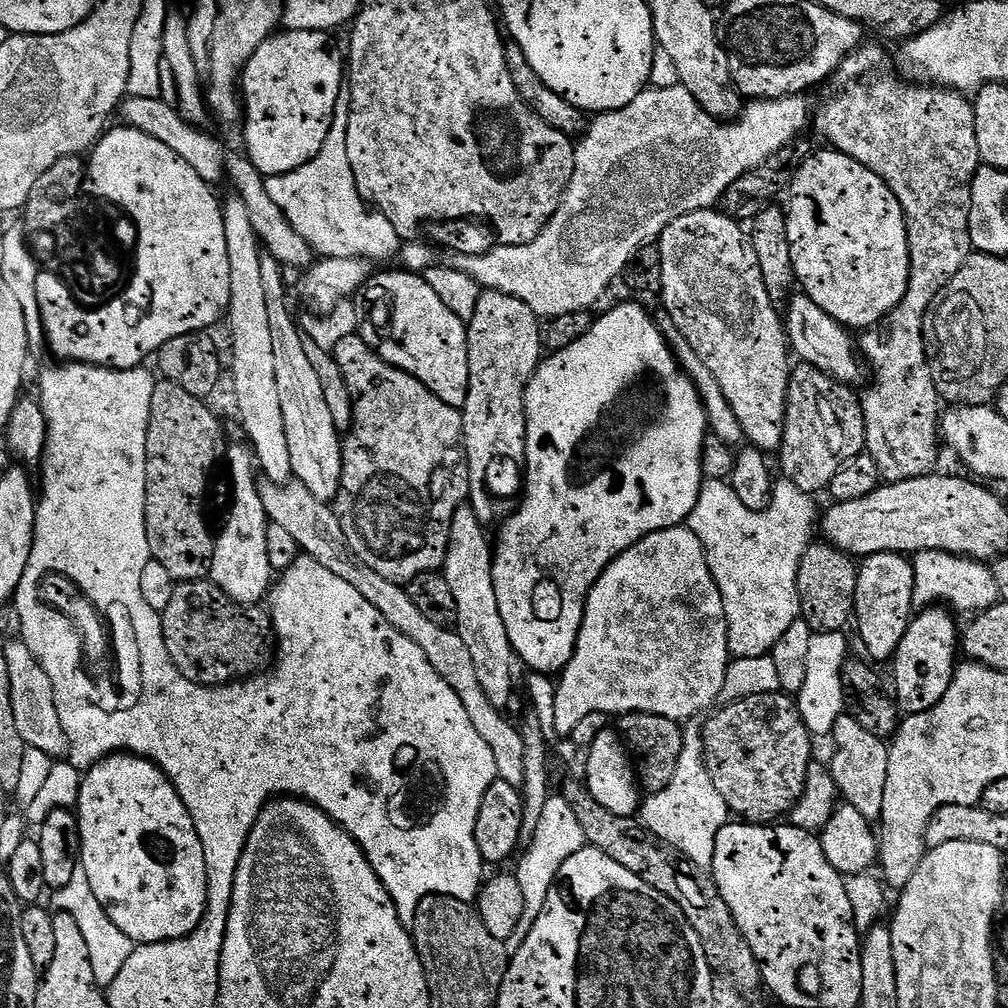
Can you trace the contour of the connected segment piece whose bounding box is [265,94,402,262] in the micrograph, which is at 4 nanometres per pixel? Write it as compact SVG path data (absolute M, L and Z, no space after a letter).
M341 94L322 150L318 150L316 157L306 162L306 166L298 166L298 170L267 177L265 192L284 212L290 226L312 245L313 253L324 258L358 258L369 262L388 260L395 252L397 255L401 251L402 241L387 218L369 207L354 182L354 170L350 170L350 158L346 158L349 114L350 98Z

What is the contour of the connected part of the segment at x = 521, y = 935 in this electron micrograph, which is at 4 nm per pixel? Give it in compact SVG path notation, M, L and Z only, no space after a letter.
M560 794L549 795L542 810L542 816L538 820L537 829L525 845L525 852L519 855L519 862L514 875L516 881L522 889L523 896L523 920L518 922L518 929L510 938L504 940L506 954L511 958L522 948L522 943L529 936L533 923L541 913L542 906L545 904L546 894L549 893L550 886L557 878L558 870L565 864L566 859L572 857L578 850L587 845L584 833L578 821L574 817L572 810L569 809L568 802Z

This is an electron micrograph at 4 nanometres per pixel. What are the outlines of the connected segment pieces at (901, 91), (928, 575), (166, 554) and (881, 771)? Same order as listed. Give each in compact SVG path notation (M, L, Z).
M871 42L865 43L863 46L851 52L840 64L840 69L836 71L834 77L835 83L844 84L844 88L840 88L820 109L814 112L814 128L816 124L816 132L825 140L825 145L831 146L835 151L846 154L850 158L854 158L854 162L862 162L862 166L866 166L866 170L874 170L874 174L878 174L878 178L882 178L882 182L886 182L886 186L890 186L890 190L894 194L894 198L898 198L898 202L904 211L906 218L906 226L908 227L908 245L910 246L910 278L906 286L906 294L902 298L902 302L898 302L898 306L886 317L880 320L870 329L863 333L864 336L858 340L858 352L861 357L872 367L872 372L876 377L872 380L872 385L860 396L860 409L864 415L864 442L866 445L867 455L874 458L874 462L878 464L881 481L893 484L894 482L902 482L910 478L922 478L923 476L933 475L937 471L936 459L940 456L940 448L942 449L942 436L940 430L940 421L942 419L942 401L938 390L934 386L934 378L930 374L930 366L926 358L926 346L924 345L924 315L930 310L930 306L934 302L934 298L940 293L950 282L950 278L954 278L954 274L958 274L958 270L962 270L962 266L970 253L973 251L972 239L970 238L970 206L972 205L972 183L974 182L974 174L982 167L980 155L978 154L978 134L974 126L974 110L972 109L973 101L967 95L961 94L950 88L941 88L939 86L913 86L911 83L899 80L890 73L884 73L884 52L876 44Z
M926 550L915 553L912 569L914 570L913 609L923 610L943 602L949 609L957 608L960 612L979 614L987 608L994 607L1000 600L998 582L994 582L994 574L987 563L970 560L967 556L955 556L950 552Z
M165 379L157 382L154 398L150 398L146 430L146 538L150 542L152 558L162 562L177 582L205 579L212 570L216 545L213 533L208 533L208 524L204 521L204 495L208 492L208 475L216 459L219 456L221 459L225 447L224 428L219 418L204 404L207 403L201 397L186 394L182 386L174 386L174 382Z
M851 714L842 715L838 722L834 722L830 743L836 747L830 771L843 803L854 806L854 810L858 810L862 818L879 821L882 814L882 798L886 794L889 745L870 734L870 730L866 730L866 726L859 724Z

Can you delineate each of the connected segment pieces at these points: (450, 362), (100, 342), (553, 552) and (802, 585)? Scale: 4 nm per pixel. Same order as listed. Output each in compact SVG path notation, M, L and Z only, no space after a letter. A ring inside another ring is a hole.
M380 272L369 275L368 281L355 297L356 313L358 314L358 334L387 364L418 378L426 390L430 390L446 406L463 409L470 382L470 362L468 361L468 329L465 321L454 314L434 294L433 288L424 281L419 272Z
M109 127L104 135L96 141L90 152L92 158L87 161L86 166L92 170L92 180L96 180L96 188L100 188L100 192L104 193L104 196L112 196L112 200L120 200L120 204L124 204L124 208L128 208L128 212L132 212L132 216L136 216L136 220L140 220L140 232L144 232L144 240L140 240L140 260L138 261L136 285L130 286L128 296L124 296L124 300L114 302L112 308L104 308L104 312L100 312L100 316L84 316L84 312L72 308L72 300L68 300L68 292L64 292L64 287L61 284L56 284L56 279L52 276L36 276L36 294L38 296L38 310L44 327L44 339L47 347L49 349L52 347L53 354L61 356L59 358L61 361L92 364L95 368L126 370L127 368L141 367L147 356L155 357L159 353L160 347L166 342L170 342L170 338L211 329L211 324L216 324L219 320L221 323L230 302L230 257L226 255L224 210L221 201L219 199L216 201L211 186L191 168L193 165L189 161L183 160L177 152L170 150L170 146L166 146L166 142L162 142L137 128L119 127Z
M620 304L609 310L605 316L597 315L592 322L592 329L574 346L566 346L566 350L551 353L536 369L528 389L524 395L526 406L526 458L524 459L524 487L522 499L518 507L507 520L499 525L500 537L495 537L492 553L492 577L494 578L494 594L498 598L498 614L502 614L502 622L506 626L506 634L510 634L513 653L536 674L560 674L571 660L576 650L576 640L583 624L584 608L587 598L595 586L597 578L606 571L612 561L618 559L630 546L634 546L642 538L667 528L679 528L688 519L698 502L700 487L704 484L702 470L702 450L709 435L708 419L704 413L704 404L700 400L698 390L689 376L682 374L676 362L672 347L664 339L659 323L644 308L636 304Z
M827 542L808 545L798 566L798 594L800 615L811 626L813 633L844 632L847 624L849 627L856 611L857 571L857 561L847 552L833 548Z

